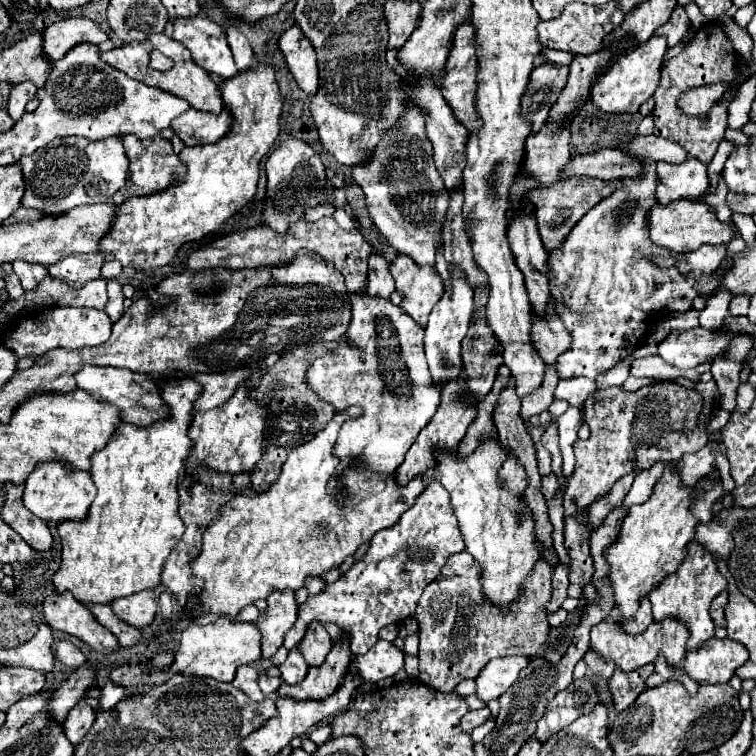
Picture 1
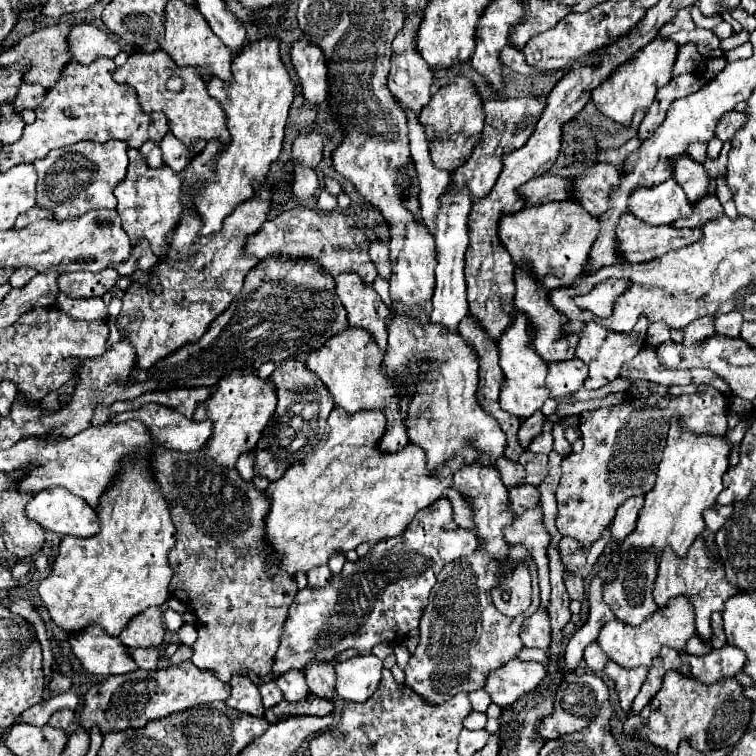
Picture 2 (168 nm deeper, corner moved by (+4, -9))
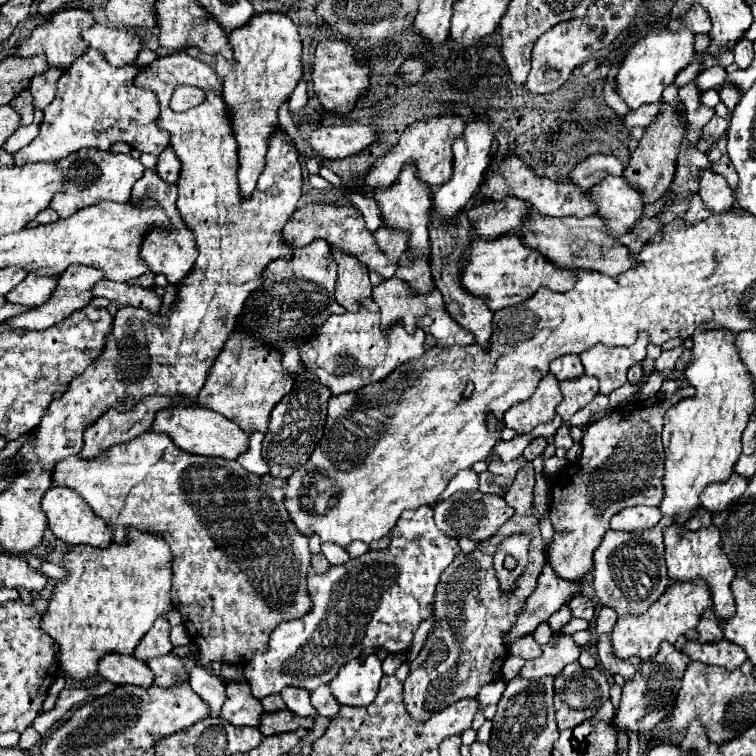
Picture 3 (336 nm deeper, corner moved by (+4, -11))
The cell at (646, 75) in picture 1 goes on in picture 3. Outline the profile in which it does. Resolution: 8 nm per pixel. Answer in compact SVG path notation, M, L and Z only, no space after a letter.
M653 30L637 46L633 46L625 60L619 66L617 86L619 96L627 102L631 110L637 110L641 104L653 104L661 100L663 90L675 80L679 70L683 70L695 56L695 34L691 30Z

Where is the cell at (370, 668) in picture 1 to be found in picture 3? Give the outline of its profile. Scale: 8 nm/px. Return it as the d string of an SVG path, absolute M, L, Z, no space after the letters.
M369 654L347 662L329 682L329 688L339 704L367 706L375 700L381 678L381 660L377 658L377 654Z

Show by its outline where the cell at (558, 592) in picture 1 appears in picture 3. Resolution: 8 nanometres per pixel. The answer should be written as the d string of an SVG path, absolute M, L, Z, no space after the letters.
M525 636L525 638L519 638L517 642L513 642L509 652L515 656L521 656L523 660L533 660L533 658L541 656L541 646L533 640L533 636Z

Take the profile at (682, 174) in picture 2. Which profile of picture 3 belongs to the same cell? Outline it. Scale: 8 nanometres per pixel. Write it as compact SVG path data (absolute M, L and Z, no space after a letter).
M711 170L701 172L699 182L699 196L703 204L711 212L727 212L729 208L737 208L737 200L733 190L727 186L727 180Z

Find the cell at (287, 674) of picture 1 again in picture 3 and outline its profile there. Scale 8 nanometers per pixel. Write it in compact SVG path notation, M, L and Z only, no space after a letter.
M293 686L283 688L281 696L283 696L287 708L291 712L295 712L297 716L311 716L311 718L317 716L317 710L309 702L309 692L305 692L303 688L293 688Z

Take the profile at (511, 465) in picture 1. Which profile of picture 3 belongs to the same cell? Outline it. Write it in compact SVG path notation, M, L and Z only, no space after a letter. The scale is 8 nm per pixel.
M519 456L517 460L511 460L511 462L495 462L495 460L491 460L491 462L489 462L489 472L515 478L515 474L525 466L525 462L527 462L527 460L525 460L523 456Z

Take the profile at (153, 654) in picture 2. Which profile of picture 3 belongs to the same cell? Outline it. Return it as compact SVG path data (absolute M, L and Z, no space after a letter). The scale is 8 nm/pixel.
M167 654L161 658L153 658L147 666L155 672L155 684L161 688L171 688L173 684L181 684L189 680L189 672L185 668L183 658Z

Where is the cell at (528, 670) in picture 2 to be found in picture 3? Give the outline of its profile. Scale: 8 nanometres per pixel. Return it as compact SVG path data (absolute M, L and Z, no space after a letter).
M561 634L557 640L551 640L543 646L543 654L535 660L525 662L521 676L529 680L539 680L543 676L557 676L563 666L575 662L581 654L581 648L569 634Z

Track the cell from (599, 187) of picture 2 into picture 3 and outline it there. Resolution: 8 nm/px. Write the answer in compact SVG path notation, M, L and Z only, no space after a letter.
M511 154L507 156L497 168L493 168L493 174L487 176L481 184L481 188L473 194L475 200L481 202L491 202L491 200L503 200L507 196L515 196L521 198L525 202L529 202L531 206L535 206L541 214L545 216L593 216L597 212L597 208L585 198L585 192L581 188L577 188L575 184L563 184L563 182L553 182L549 178L537 176L533 172L533 168L529 168L529 164L525 164L519 156Z

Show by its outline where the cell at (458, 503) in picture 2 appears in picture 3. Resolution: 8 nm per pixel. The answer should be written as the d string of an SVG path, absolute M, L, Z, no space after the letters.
M475 490L475 492L455 492L449 500L435 504L435 524L443 534L447 534L451 538L463 538L465 536L465 538L477 540L477 542L487 540L511 516L513 516L513 508L507 506L505 498L501 498L497 494L483 494L479 490Z

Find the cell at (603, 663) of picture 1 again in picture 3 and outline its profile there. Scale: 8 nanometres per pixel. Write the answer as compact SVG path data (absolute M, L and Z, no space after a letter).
M603 606L599 610L599 618L597 618L597 626L595 626L595 634L609 634L613 630L613 624L617 622L617 612L613 612L613 608Z

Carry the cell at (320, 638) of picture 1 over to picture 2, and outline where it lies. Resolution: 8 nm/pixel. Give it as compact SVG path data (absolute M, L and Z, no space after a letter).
M309 662L309 666L305 668L305 680L315 696L333 698L335 670L331 662Z

